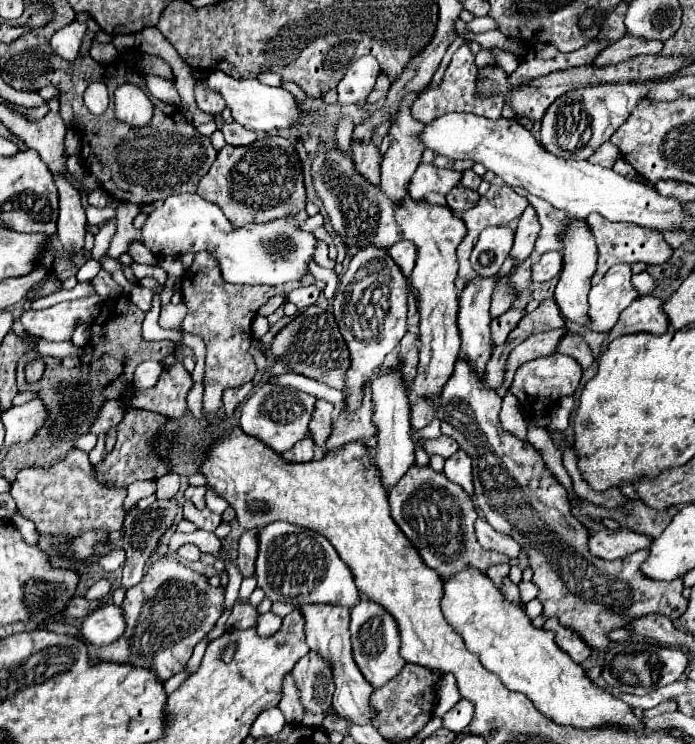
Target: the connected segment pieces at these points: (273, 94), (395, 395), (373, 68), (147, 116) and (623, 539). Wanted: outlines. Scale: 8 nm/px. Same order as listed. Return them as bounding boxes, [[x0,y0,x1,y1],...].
[[206,71,320,135],[372,371,414,487],[338,57,380,105],[114,83,154,127],[590,527,652,561]]

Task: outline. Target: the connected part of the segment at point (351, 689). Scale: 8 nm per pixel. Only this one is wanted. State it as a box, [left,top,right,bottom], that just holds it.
[302,605,376,725]

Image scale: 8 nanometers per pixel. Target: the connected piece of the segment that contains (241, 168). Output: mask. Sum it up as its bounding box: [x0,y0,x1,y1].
[198,137,306,225]

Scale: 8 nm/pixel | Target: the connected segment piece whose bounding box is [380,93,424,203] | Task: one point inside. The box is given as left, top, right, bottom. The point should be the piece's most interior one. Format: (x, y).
(397, 166)

